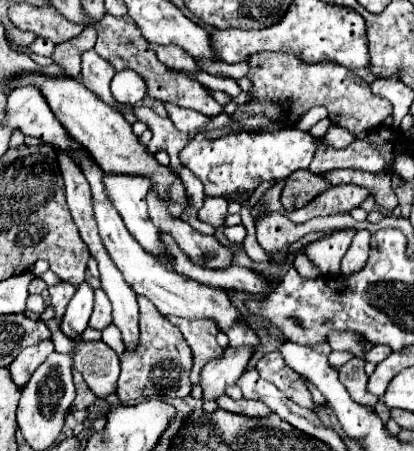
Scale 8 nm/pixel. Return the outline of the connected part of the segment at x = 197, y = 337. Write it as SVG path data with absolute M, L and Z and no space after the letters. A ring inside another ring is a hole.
M166 316L166 320L170 320L174 326L178 326L180 332L184 334L186 342L190 344L192 354L194 354L192 382L200 384L200 370L204 368L204 364L208 364L210 360L214 360L222 354L222 348L216 342L218 326L214 324L214 320L186 320L186 318L178 318L178 316Z

